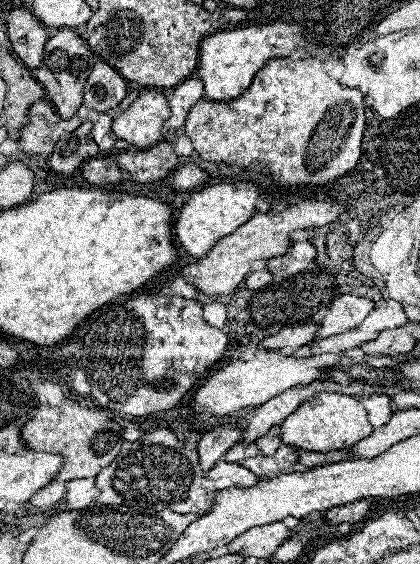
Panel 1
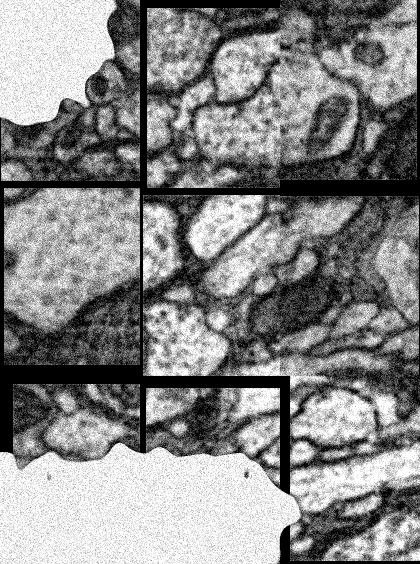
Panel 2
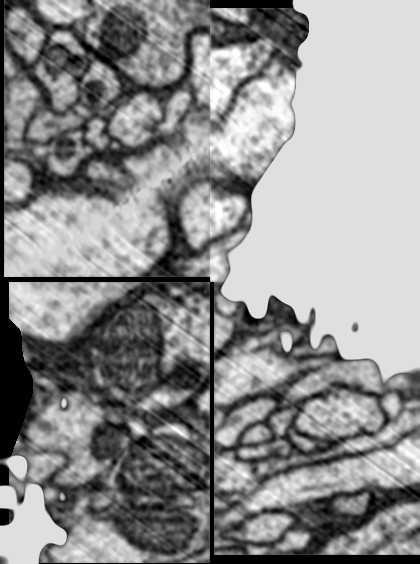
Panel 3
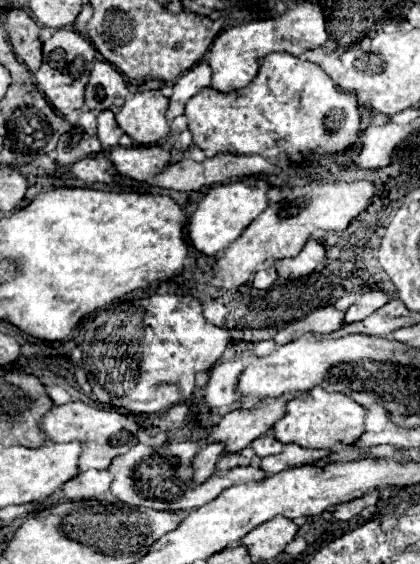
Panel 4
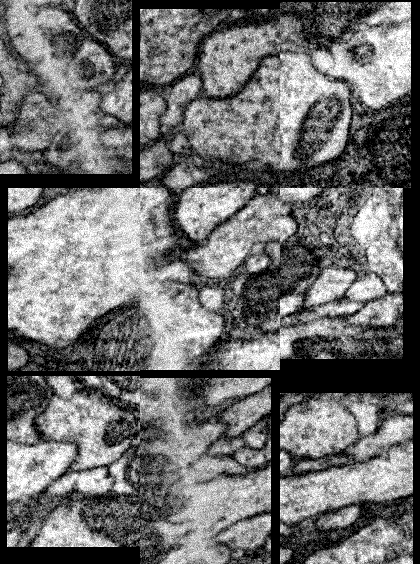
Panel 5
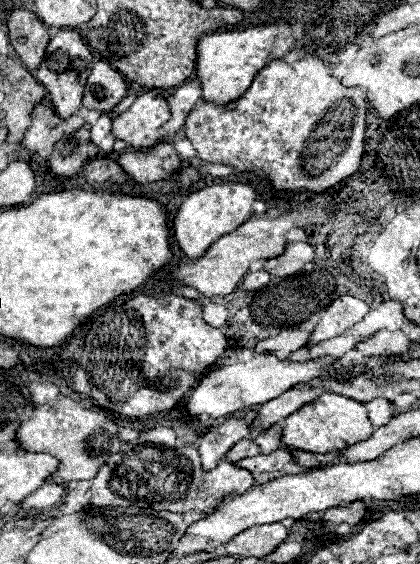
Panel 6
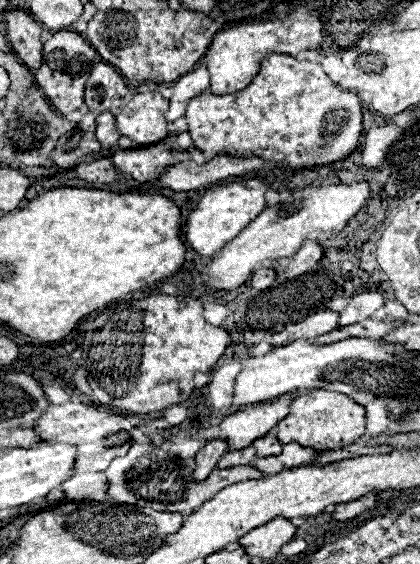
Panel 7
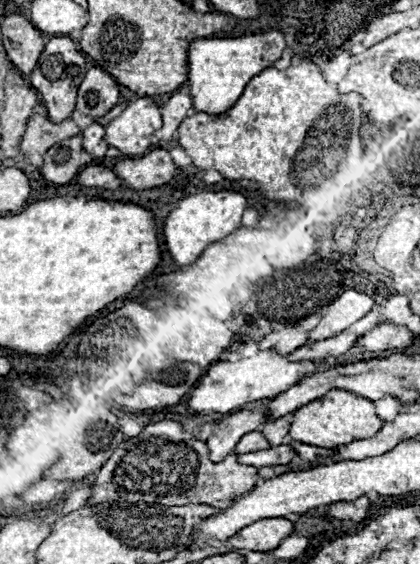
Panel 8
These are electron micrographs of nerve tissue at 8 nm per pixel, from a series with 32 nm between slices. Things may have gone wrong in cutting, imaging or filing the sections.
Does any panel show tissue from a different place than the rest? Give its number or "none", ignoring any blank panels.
none

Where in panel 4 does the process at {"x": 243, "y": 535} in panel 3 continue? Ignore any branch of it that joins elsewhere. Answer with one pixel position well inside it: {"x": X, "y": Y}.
{"x": 269, "y": 541}

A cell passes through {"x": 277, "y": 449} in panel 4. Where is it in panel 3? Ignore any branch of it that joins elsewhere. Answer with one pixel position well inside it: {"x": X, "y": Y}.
{"x": 283, "y": 420}

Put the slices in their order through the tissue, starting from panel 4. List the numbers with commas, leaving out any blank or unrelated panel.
4, 7, 2, 5, 1, 6, 8, 3

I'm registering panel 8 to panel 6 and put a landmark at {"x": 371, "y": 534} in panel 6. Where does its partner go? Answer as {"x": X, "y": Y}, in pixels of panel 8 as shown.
{"x": 378, "y": 528}

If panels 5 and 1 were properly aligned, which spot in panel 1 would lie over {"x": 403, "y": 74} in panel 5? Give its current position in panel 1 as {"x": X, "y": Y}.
{"x": 415, "y": 82}

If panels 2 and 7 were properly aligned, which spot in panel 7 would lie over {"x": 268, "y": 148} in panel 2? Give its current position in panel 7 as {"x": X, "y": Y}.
{"x": 261, "y": 141}

